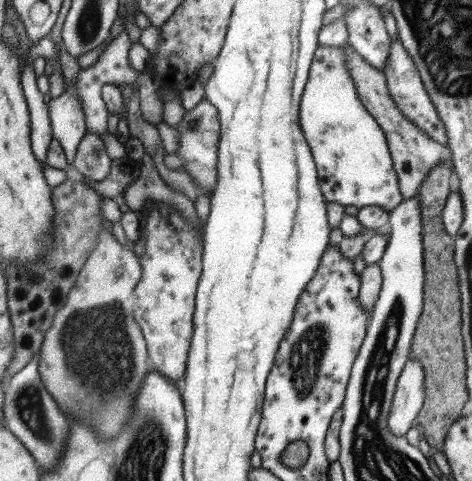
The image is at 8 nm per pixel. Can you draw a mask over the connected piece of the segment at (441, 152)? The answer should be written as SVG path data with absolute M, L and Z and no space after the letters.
M347 42L341 44L341 47L344 48L345 67L348 70L350 78L352 78L352 84L354 84L356 94L358 94L358 98L362 103L362 106L364 106L370 116L374 117L377 125L385 134L388 154L390 156L391 164L398 182L398 191L400 191L403 199L412 198L417 193L417 189L420 187L420 184L424 182L426 174L432 170L432 167L436 166L436 164L448 164L448 166L452 166L452 162L450 163L448 161L450 150L445 145L440 145L440 143L436 143L435 140L432 140L429 136L426 136L396 108L394 101L388 94L385 76L382 72L380 72L377 68L371 67Z

